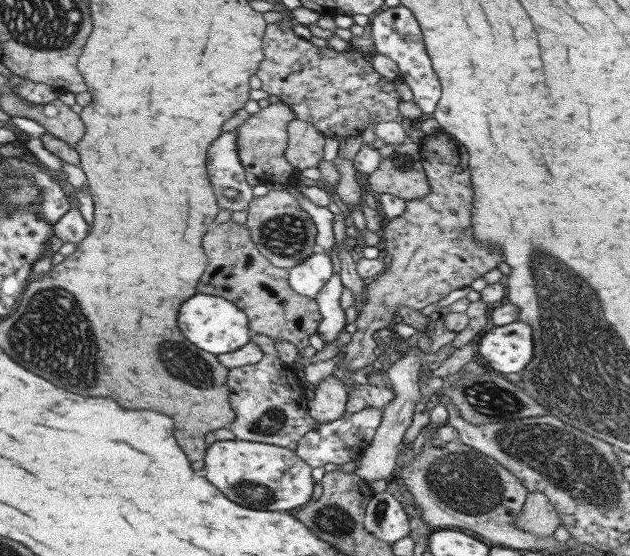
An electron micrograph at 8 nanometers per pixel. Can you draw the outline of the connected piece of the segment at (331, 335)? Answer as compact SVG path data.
M335 274L316 298L323 315L318 335L323 342L335 341L337 346L342 345L336 339L344 333L347 324L344 309L341 308L343 287L342 277L340 274Z

